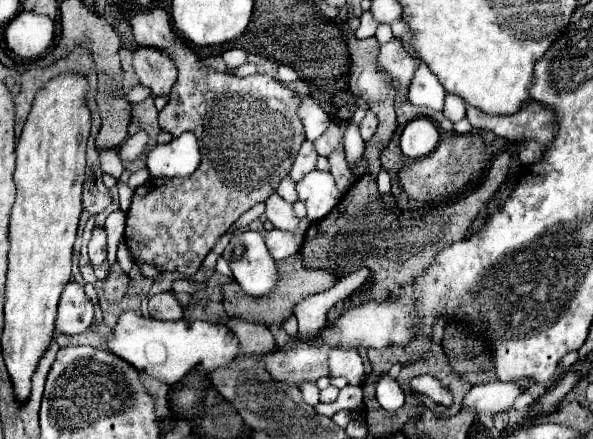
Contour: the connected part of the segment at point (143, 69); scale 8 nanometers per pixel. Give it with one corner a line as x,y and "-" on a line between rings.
138,48
134,52
134,70
140,84
150,88
154,96
170,94
178,78
178,70
172,60
154,48

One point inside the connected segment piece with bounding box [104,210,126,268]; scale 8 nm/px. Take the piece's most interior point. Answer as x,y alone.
116,222

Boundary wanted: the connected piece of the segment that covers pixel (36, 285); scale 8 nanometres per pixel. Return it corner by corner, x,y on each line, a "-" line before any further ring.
80,74
52,78
34,98
32,112
16,144
16,202
10,220
8,280
4,302
2,354
18,404
26,404
40,356
54,338
58,300
70,282
72,246
82,212
82,182
90,110
84,104
88,82

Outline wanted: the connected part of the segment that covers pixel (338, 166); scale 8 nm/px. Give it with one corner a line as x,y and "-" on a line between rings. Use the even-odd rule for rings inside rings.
336,150
332,154
328,154
328,164
330,164
330,174
334,176
336,184
340,190
348,190
352,184
354,184
354,176
346,164
346,158
344,158
344,152

